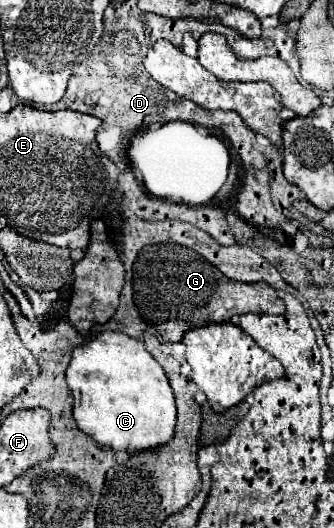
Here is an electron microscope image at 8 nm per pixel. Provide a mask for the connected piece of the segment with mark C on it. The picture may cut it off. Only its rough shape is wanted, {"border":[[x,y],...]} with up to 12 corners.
{"border":[[145,344],[73,348],[73,418],[113,450],[165,444],[175,398]]}

